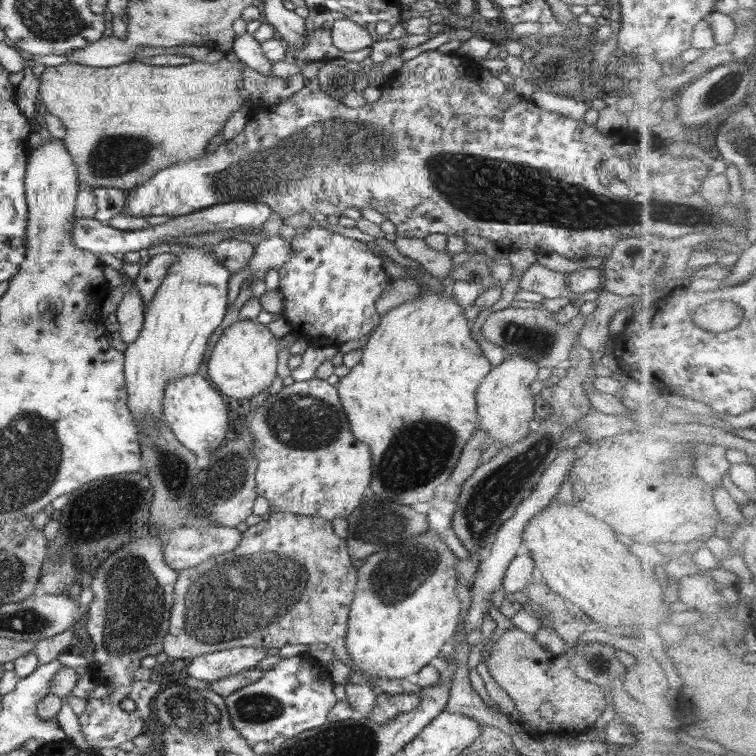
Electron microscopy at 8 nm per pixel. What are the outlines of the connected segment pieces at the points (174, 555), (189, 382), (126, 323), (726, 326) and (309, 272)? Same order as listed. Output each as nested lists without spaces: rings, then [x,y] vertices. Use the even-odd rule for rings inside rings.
[[[212,524],[202,528],[176,526],[168,534],[170,541],[163,555],[166,564],[178,571],[234,550],[240,544],[243,532],[236,527]]]
[[[197,373],[170,381],[163,398],[163,420],[174,433],[175,438],[196,456],[214,454],[224,446],[228,432],[228,416],[224,398],[217,389]]]
[[[133,280],[131,281],[131,288],[124,293],[124,298],[122,298],[115,314],[120,323],[119,332],[122,341],[127,345],[135,342],[143,328],[145,311],[144,301],[139,296]]]
[[[714,301],[706,307],[700,307],[694,313],[694,322],[704,330],[726,333],[738,329],[746,318],[746,310],[733,301]]]
[[[312,225],[296,234],[289,242],[290,256],[277,270],[279,272],[278,291],[284,299],[284,318],[290,323],[292,332],[298,332],[312,346],[337,346],[348,341],[360,340],[372,334],[380,325],[380,314],[376,312],[376,301],[381,297],[384,288],[393,281],[383,266],[380,255],[375,254],[365,242],[344,237],[320,227]]]

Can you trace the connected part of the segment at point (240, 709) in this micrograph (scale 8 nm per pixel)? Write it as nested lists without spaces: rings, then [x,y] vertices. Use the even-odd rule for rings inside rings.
[[[305,655],[285,657],[270,670],[266,670],[258,682],[243,686],[225,698],[232,726],[250,746],[257,742],[274,740],[279,736],[292,738],[305,730],[322,726],[329,720],[328,713],[338,702],[333,691],[334,682],[325,666]]]

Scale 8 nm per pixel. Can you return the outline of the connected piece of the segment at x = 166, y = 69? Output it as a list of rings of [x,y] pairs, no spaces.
[[[224,57],[218,62],[207,63],[194,61],[184,66],[152,66],[142,64],[137,60],[130,63],[124,63],[120,66],[111,66],[108,68],[94,68],[82,64],[63,63],[58,66],[49,66],[40,75],[40,86],[38,98],[47,112],[58,117],[66,125],[66,134],[63,138],[63,145],[71,154],[75,165],[77,166],[79,184],[85,184],[88,189],[94,187],[102,188],[120,188],[120,190],[130,190],[136,188],[145,182],[148,182],[159,170],[186,162],[193,158],[200,158],[208,146],[208,142],[224,128],[225,122],[234,115],[234,112],[240,111],[244,107],[243,96],[241,95],[241,86],[243,87],[242,61],[230,61]]]

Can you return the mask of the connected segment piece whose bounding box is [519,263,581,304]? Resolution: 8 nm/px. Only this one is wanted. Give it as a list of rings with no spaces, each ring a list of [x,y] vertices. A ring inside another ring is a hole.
[[[534,263],[521,276],[519,290],[537,292],[546,299],[565,297],[572,304],[581,298],[581,294],[569,291],[565,281],[566,277],[566,272],[550,270],[546,266],[542,266],[542,264]]]

